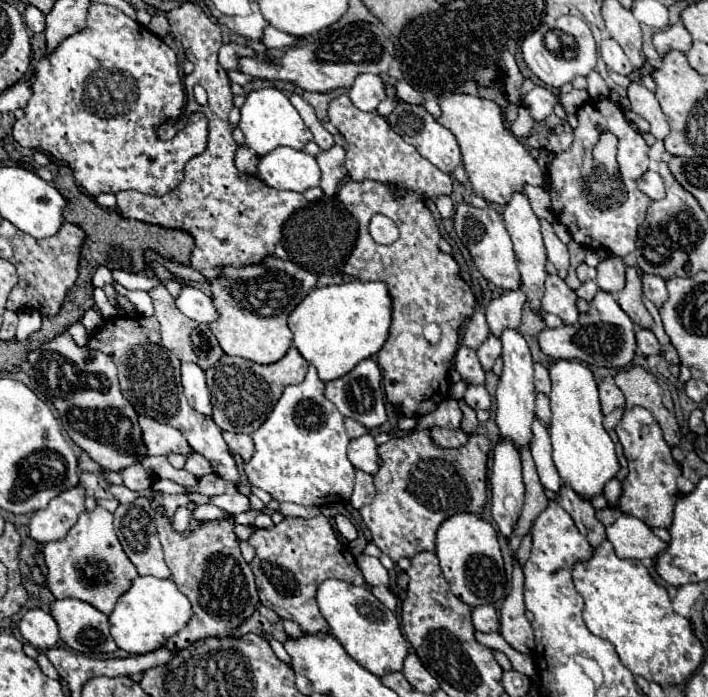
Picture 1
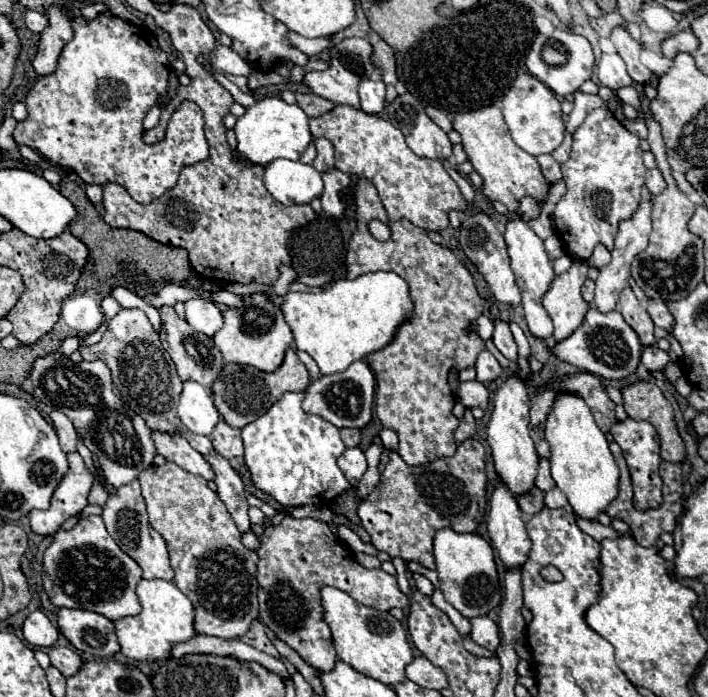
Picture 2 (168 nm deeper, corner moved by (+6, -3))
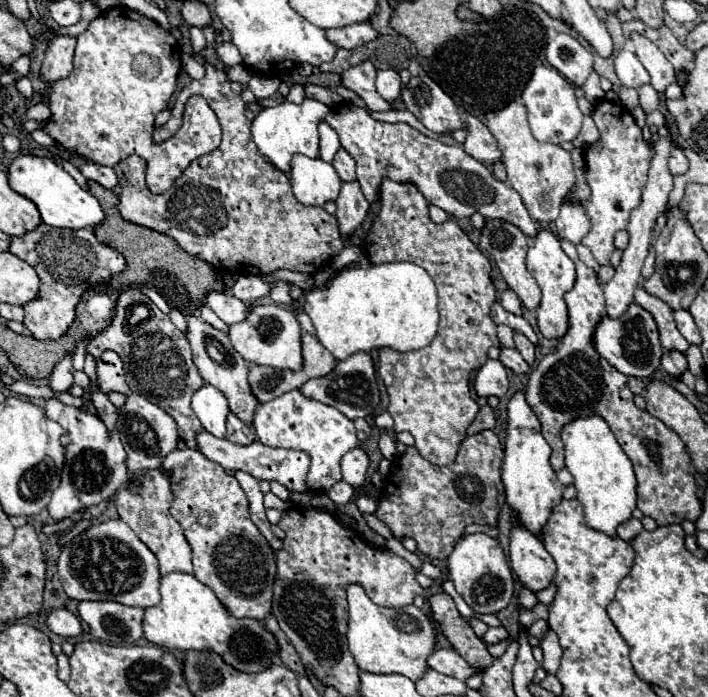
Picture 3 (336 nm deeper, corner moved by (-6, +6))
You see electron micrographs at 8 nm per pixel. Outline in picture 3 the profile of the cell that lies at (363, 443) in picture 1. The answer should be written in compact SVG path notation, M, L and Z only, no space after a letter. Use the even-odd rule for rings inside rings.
M356 447L352 451L348 451L342 457L342 481L346 481L348 485L352 485L354 489L362 487L366 483L366 469L368 469L368 457L366 453Z

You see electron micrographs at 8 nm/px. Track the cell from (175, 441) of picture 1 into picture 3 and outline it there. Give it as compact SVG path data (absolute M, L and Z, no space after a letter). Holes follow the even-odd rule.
M202 431L198 437L196 437L198 445L200 445L200 451L220 463L224 469L240 469L240 471L246 471L250 475L254 475L256 479L266 479L266 481L278 481L282 485L288 487L288 491L298 491L298 493L308 493L310 487L306 483L306 473L308 473L308 467L310 467L310 455L306 451L296 451L296 449L282 449L282 447L266 447L262 445L260 441L254 441L250 445L236 445L228 439L220 439L220 437L214 437L206 431Z

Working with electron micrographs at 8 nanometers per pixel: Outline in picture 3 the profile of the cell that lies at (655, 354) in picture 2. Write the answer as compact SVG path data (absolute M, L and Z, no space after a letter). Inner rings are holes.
M666 351L662 355L662 369L672 377L680 377L688 369L686 357L682 353L678 353L678 351Z

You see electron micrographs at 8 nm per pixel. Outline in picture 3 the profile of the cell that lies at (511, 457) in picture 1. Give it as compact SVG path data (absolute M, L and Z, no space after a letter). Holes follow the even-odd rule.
M512 527L510 565L522 585L532 593L546 589L556 575L556 563L542 541L524 527Z

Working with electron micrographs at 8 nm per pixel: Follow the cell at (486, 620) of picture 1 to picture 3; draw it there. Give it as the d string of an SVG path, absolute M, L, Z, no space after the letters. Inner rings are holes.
M490 627L490 629L486 631L486 635L484 635L484 641L486 641L488 645L492 645L492 643L504 641L506 637L508 637L508 633L506 633L504 627Z

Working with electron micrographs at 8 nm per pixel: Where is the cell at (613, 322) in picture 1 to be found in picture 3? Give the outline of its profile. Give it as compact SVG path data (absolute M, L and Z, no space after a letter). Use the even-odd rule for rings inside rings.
M632 303L630 309L620 319L604 317L600 321L600 325L596 327L594 343L596 343L596 351L604 359L608 359L624 375L632 375L632 377L642 377L644 379L644 377L652 377L654 371L660 367L662 345L660 345L660 339L658 339L656 321L638 303Z

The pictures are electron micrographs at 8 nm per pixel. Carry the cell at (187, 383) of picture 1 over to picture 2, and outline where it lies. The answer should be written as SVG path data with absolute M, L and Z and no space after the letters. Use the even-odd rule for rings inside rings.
M190 380L184 382L184 388L180 394L178 416L190 432L204 434L204 436L210 436L214 426L220 420L212 404L212 392L206 386Z

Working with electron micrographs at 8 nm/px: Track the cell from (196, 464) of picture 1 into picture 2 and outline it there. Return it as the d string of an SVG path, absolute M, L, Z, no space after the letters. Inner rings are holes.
M166 462L158 468L146 468L138 476L142 484L142 496L146 502L146 510L150 516L152 528L164 538L170 554L170 566L174 570L174 584L176 588L188 596L194 604L194 630L196 634L218 636L224 640L240 638L248 632L252 620L258 616L258 598L256 598L256 552L248 550L240 542L240 530L232 524L224 502L216 496L214 490L208 488L208 482L202 476L194 476L180 466Z

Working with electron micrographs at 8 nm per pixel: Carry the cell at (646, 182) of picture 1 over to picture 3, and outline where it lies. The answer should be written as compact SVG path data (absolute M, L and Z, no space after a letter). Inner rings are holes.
M674 147L672 155L670 155L670 171L672 171L672 175L682 175L688 171L688 159L686 159L684 151L678 147Z

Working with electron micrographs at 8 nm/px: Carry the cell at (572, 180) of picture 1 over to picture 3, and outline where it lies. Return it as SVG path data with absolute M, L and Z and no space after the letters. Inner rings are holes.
M602 101L596 111L592 113L596 127L600 129L600 141L596 141L592 151L584 151L586 159L586 179L592 189L592 197L586 201L586 211L592 219L592 231L582 239L582 245L586 245L594 259L600 265L610 263L610 255L616 249L614 247L614 235L628 227L628 219L632 209L640 205L642 189L646 183L648 167L652 149L644 143L642 129L636 125L634 117L612 101Z

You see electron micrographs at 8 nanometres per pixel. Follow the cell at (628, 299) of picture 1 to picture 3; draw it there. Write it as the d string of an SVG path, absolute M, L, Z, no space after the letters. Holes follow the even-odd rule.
M640 285L634 293L634 301L644 307L646 311L652 313L652 317L656 319L656 325L658 325L658 331L660 331L660 343L666 351L680 351L680 353L686 353L686 349L690 347L688 341L680 335L676 323L674 323L674 317L672 317L672 311L670 307L662 301L662 299L656 299L654 295L646 293L644 287Z

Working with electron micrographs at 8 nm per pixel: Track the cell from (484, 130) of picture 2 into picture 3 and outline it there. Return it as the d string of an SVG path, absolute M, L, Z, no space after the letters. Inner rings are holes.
M512 101L508 107L486 115L486 127L492 131L500 151L504 153L502 163L508 171L508 183L522 195L524 205L536 221L552 223L560 211L564 195L568 195L572 183L576 183L570 153L560 145L536 141L526 119L526 107L518 101Z

